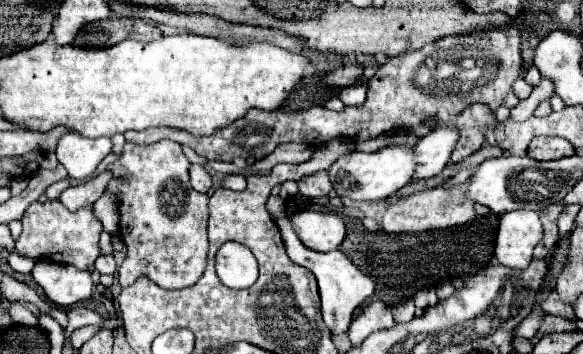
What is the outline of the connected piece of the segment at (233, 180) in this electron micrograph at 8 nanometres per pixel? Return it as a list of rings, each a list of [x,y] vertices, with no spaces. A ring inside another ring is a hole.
[[[226,175],[222,181],[222,187],[230,191],[242,191],[246,187],[246,177],[244,175]]]

